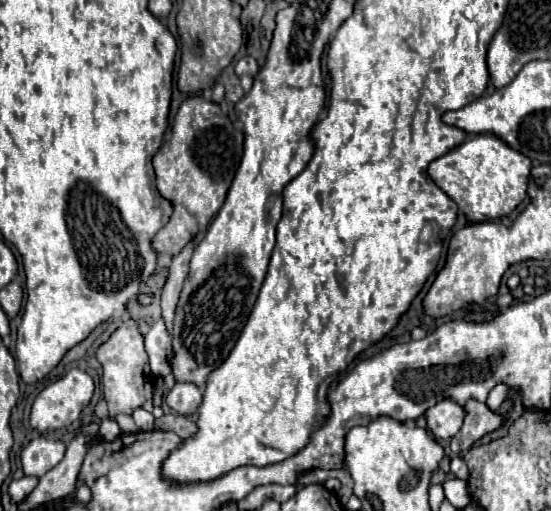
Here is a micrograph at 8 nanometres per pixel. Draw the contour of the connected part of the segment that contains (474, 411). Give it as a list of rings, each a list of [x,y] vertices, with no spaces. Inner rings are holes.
[[[470,400],[466,404],[466,418],[464,418],[464,424],[462,424],[462,430],[452,438],[450,442],[450,450],[454,454],[458,454],[460,450],[466,452],[476,440],[480,440],[484,434],[496,430],[502,422],[504,422],[506,416],[500,416],[492,410],[488,410],[486,404],[482,402],[476,402],[476,400]]]

